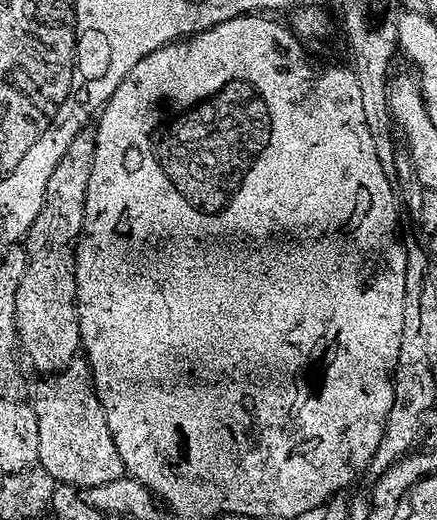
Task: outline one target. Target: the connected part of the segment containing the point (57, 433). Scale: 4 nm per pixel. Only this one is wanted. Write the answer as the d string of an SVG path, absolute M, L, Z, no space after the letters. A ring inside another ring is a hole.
M75 359L58 373L52 373L41 378L38 386L33 386L32 404L36 415L36 428L40 430L40 451L37 464L41 465L48 475L54 477L58 483L74 483L77 477L94 477L90 479L109 479L123 476L124 470L120 451L116 451L114 437L108 431L106 413L98 399L98 392L94 389L94 382L90 376L90 366L85 360Z

